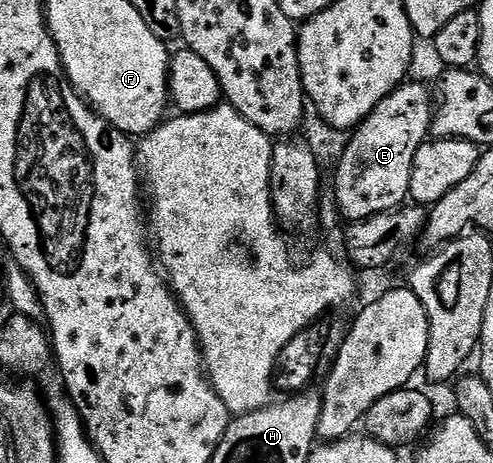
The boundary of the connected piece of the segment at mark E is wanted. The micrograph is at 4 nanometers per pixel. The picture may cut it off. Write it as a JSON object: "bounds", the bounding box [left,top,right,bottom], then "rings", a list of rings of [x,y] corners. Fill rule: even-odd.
{"bounds":[334,79,436,222],"rings":[[[413,79],[380,99],[361,125],[349,134],[350,142],[334,173],[334,201],[347,222],[363,221],[407,204],[416,151],[431,136],[436,105],[432,93]]]}

